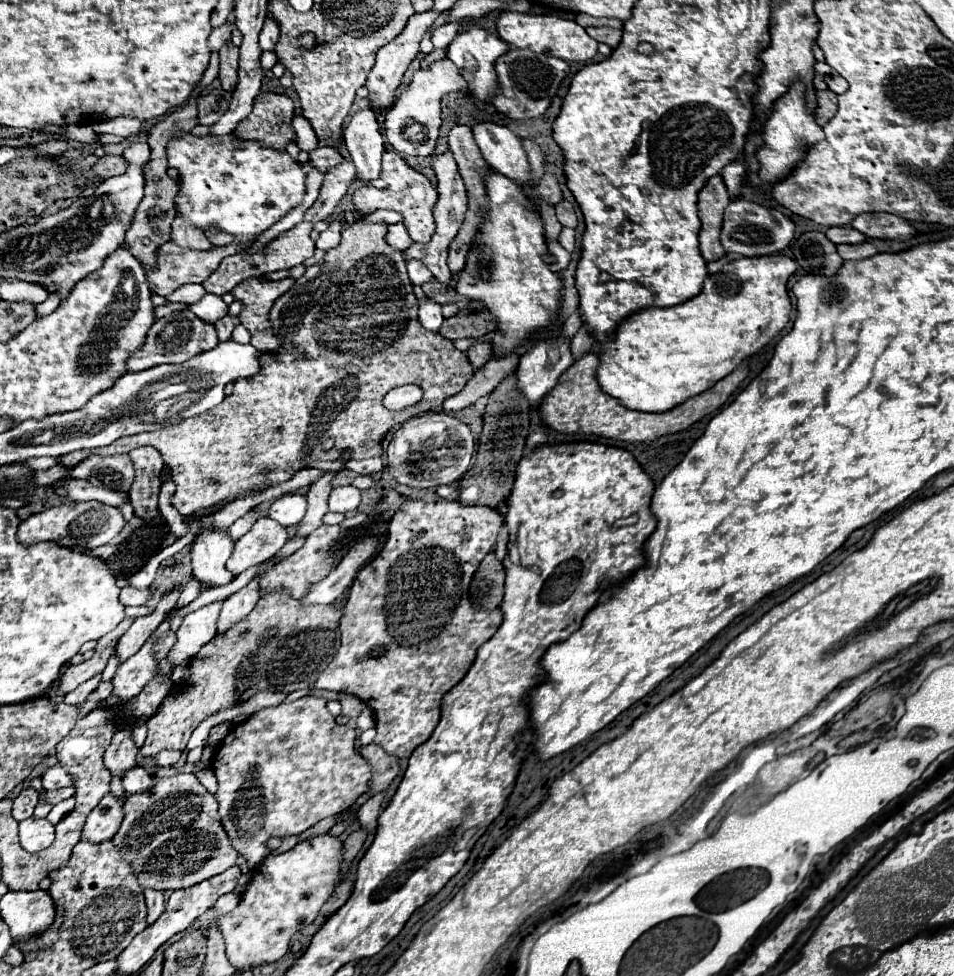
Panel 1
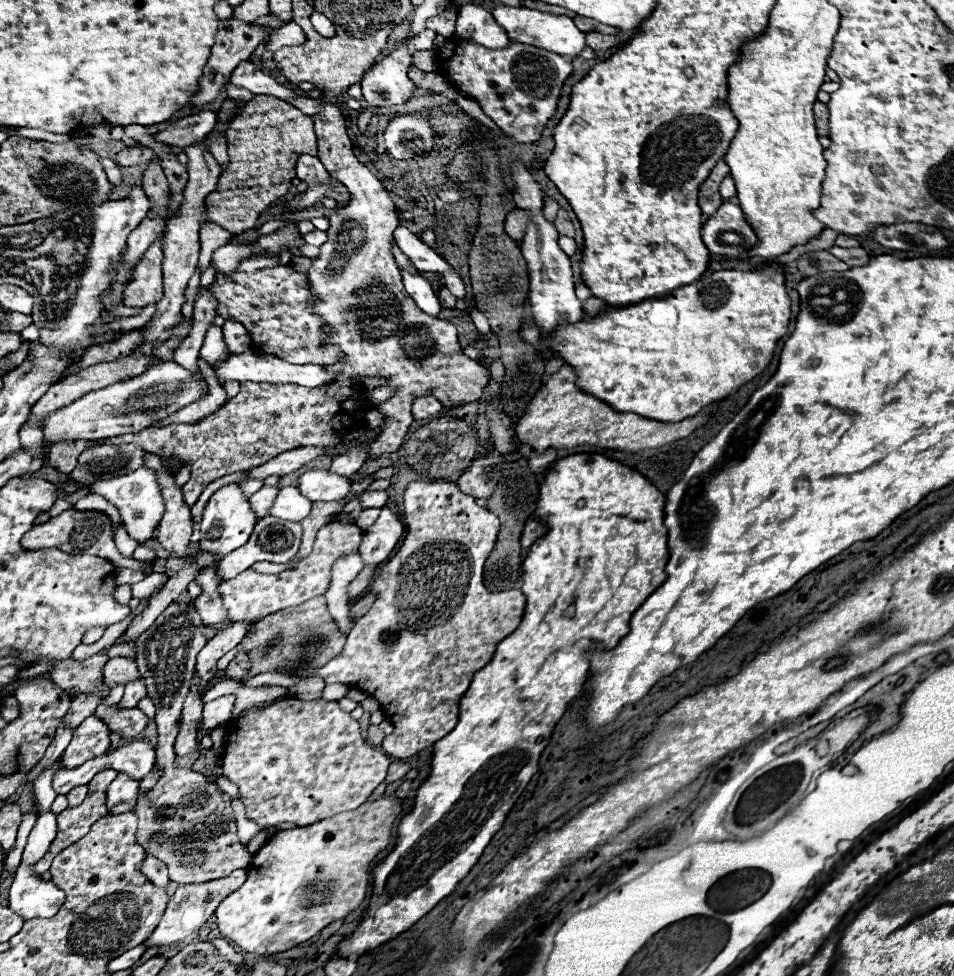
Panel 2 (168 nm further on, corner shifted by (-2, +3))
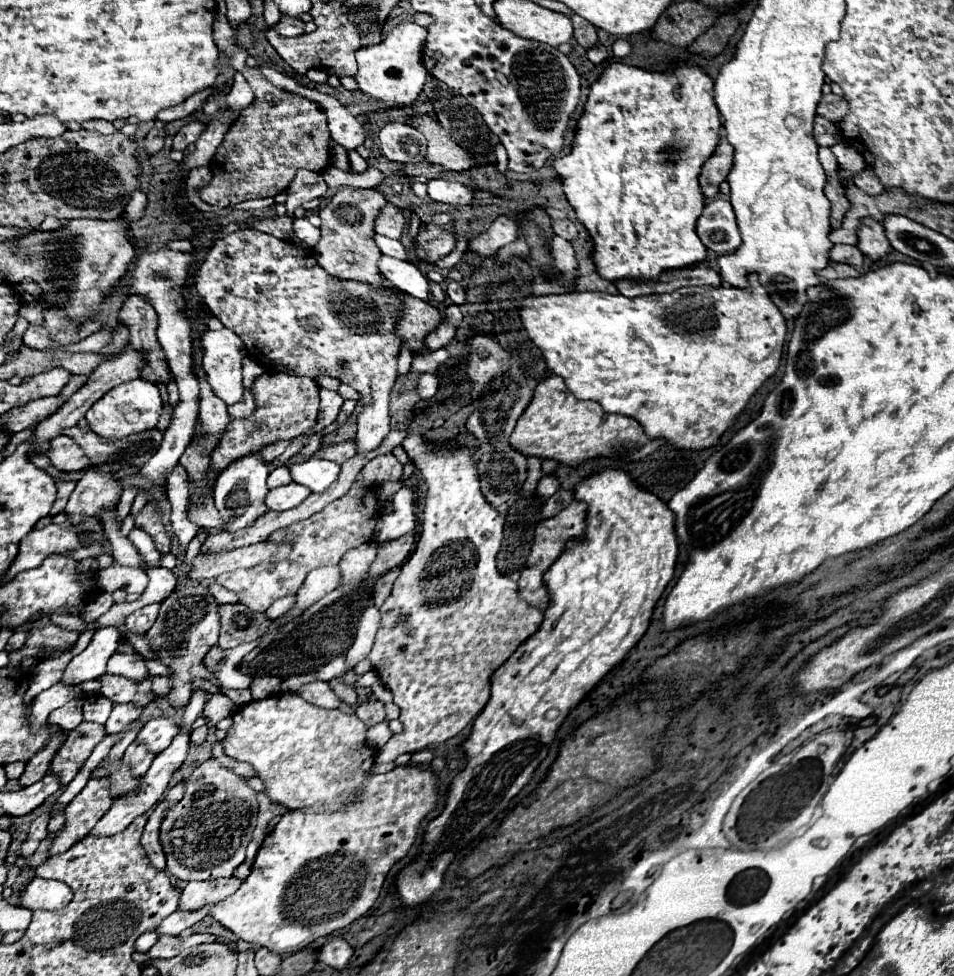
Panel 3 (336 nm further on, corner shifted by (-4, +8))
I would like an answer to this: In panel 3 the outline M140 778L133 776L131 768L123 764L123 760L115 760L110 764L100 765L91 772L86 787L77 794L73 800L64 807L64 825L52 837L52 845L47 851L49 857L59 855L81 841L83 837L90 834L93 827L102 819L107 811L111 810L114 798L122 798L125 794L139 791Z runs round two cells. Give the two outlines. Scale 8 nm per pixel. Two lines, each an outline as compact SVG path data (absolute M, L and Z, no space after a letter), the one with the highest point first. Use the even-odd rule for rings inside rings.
M123 760L100 765L90 776L90 778L104 777L110 780L110 794L113 798L122 798L125 794L139 791L140 778L133 776L131 768L124 765Z
M89 778L86 787L64 807L64 825L52 837L49 857L59 855L90 834L93 827L111 810L114 798L108 778Z

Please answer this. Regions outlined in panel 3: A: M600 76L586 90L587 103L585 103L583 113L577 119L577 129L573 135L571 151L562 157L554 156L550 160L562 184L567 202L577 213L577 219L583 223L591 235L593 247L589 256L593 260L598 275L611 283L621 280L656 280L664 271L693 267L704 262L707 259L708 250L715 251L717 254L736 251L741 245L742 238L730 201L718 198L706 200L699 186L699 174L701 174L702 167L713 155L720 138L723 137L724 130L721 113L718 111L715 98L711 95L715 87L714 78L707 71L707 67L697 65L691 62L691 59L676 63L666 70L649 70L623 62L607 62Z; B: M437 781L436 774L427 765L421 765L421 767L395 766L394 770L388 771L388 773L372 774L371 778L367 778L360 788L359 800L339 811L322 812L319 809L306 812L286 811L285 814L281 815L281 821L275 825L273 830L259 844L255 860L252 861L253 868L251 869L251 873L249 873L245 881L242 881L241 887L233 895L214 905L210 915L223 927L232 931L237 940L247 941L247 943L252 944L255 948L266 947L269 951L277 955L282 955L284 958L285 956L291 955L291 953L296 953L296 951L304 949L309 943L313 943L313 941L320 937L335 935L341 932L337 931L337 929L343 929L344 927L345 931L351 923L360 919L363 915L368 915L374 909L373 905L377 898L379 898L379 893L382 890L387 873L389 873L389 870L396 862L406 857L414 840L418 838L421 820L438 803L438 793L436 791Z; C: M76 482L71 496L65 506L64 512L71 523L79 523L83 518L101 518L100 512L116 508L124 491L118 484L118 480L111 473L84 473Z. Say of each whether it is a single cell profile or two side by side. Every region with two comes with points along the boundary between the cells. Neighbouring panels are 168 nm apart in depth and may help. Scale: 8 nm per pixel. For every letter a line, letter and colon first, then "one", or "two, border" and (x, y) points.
A: two, border (706, 200), (696, 221), (695, 230), (700, 241), (708, 249)
B: one
C: one

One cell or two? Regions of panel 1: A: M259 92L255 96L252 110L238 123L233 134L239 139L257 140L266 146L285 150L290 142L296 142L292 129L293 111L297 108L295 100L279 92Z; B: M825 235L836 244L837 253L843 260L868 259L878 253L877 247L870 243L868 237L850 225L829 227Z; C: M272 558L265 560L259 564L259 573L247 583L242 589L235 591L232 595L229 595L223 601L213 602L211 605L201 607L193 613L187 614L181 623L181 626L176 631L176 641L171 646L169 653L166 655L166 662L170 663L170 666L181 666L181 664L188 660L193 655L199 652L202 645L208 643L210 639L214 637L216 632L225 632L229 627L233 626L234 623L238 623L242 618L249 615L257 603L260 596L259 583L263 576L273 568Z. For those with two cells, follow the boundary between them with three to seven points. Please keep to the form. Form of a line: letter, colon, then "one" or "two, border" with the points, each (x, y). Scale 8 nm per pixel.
A: one
B: two, border (867, 240), (858, 243), (840, 243), (836, 245)
C: two, border (222, 601), (216, 620), (216, 631)

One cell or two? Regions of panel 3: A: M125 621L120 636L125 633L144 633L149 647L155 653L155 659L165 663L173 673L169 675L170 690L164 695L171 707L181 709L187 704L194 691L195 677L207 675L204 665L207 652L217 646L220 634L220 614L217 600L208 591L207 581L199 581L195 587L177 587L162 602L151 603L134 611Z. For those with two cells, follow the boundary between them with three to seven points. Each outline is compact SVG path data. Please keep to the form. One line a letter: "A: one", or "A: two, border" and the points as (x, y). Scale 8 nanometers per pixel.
A: two, border (161, 602), (154, 622), (144, 633)

